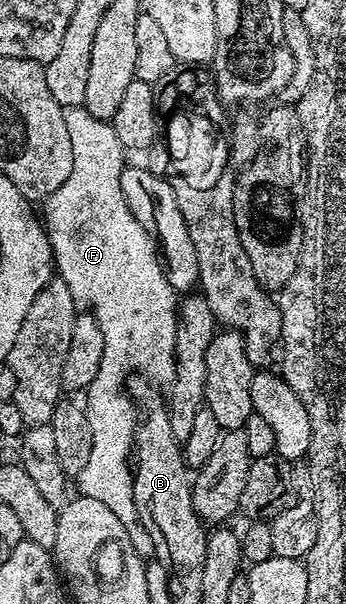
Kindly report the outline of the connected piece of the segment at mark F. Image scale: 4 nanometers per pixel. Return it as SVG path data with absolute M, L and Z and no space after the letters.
M84 106L66 108L65 121L67 134L71 134L73 169L71 174L67 174L67 182L63 182L55 194L43 201L43 223L53 247L55 268L60 279L67 282L71 298L84 303L86 300L93 307L90 308L91 314L97 320L99 330L103 330L103 358L99 362L99 374L95 374L95 382L91 382L83 396L87 422L91 422L91 455L87 466L83 466L75 478L75 488L80 495L95 498L95 502L103 502L107 510L115 514L115 518L124 520L131 546L135 546L142 558L153 558L159 552L155 538L151 538L147 526L143 526L133 501L131 457L135 452L139 408L135 400L125 393L125 379L132 372L146 372L149 376L158 376L162 382L172 377L179 296L174 292L171 282L167 282L156 244L145 233L143 226L139 226L139 218L135 218L123 198L121 171L127 166L127 150L119 142L112 123L95 118L95 114L91 114Z

